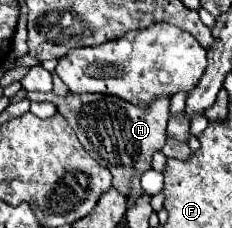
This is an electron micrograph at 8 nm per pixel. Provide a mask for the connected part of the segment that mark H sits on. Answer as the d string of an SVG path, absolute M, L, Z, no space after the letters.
M28 93L28 101L50 101L56 105L62 117L70 123L74 133L78 135L82 147L94 157L102 167L112 173L112 187L118 189L128 199L138 199L142 195L140 177L152 169L152 155L162 151L166 143L166 123L168 123L168 107L170 97L158 97L154 103L140 107L118 97L110 95L74 95L58 97L50 93Z

